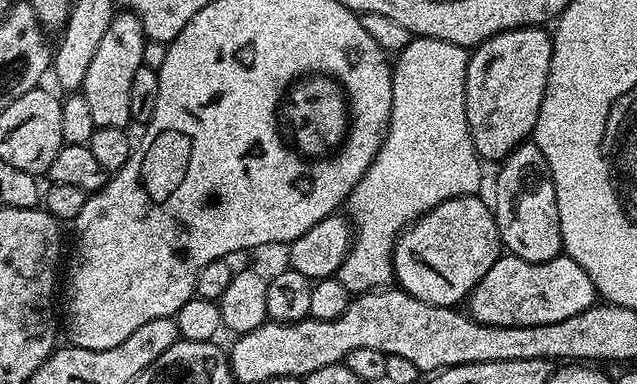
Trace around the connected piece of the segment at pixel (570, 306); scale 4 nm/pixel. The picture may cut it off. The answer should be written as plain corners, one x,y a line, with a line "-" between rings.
502,254
497,257
495,266
483,274
467,297
468,315
487,326
543,326
547,322
563,322
571,314
579,314
598,303
597,288
591,278
570,256
556,256
551,262
532,264
518,256

